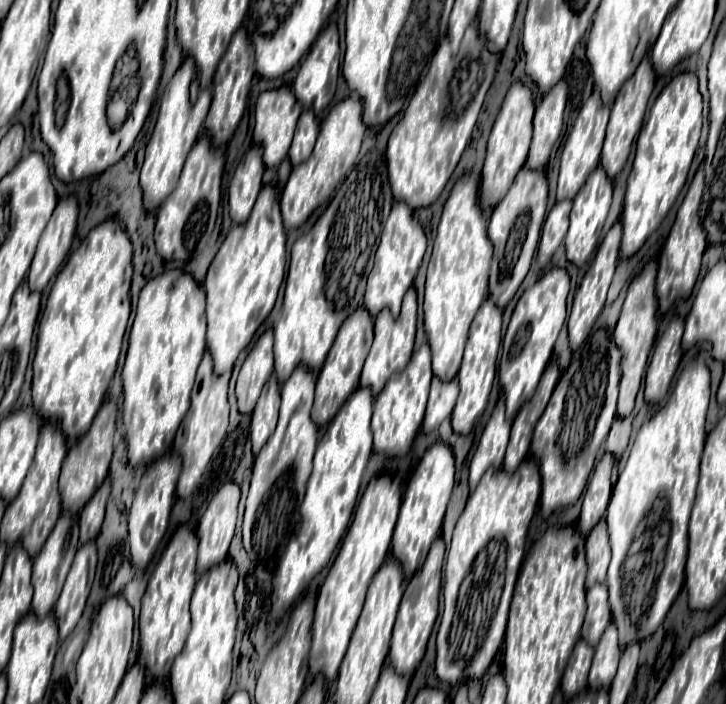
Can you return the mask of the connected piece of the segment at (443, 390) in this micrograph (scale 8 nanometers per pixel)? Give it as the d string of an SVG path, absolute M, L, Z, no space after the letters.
M433 376L431 390L429 390L429 402L427 402L427 410L425 410L423 432L429 434L431 430L437 430L439 424L451 416L457 394L459 394L457 378L449 380L449 382L441 382L441 378Z

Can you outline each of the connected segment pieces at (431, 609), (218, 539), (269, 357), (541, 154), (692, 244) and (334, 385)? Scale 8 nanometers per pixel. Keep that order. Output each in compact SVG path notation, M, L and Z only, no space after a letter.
M437 538L433 542L433 546L429 548L429 554L427 554L423 566L413 574L413 578L409 580L409 584L407 584L407 588L403 592L401 606L399 606L399 614L397 614L395 628L393 628L391 650L389 650L389 660L391 660L393 668L399 674L413 676L415 668L419 666L419 662L421 662L421 658L425 654L425 646L427 646L431 628L433 628L435 618L437 618L437 608L439 608L443 554L445 554L445 542L443 542L443 538Z
M237 482L223 484L215 496L211 498L207 510L203 512L197 536L199 536L199 552L197 552L197 572L213 568L215 564L227 558L229 542L233 538L235 522L237 522L237 504L241 490Z
M267 328L249 348L237 378L239 412L251 414L259 392L273 372L273 332Z
M557 82L535 108L533 140L527 156L529 168L545 168L551 148L563 128L563 112L567 104L567 82Z
M703 168L697 170L687 194L685 194L685 200L683 204L679 206L677 210L677 218L671 226L671 232L665 240L665 246L661 250L661 256L659 256L659 272L657 272L657 298L659 298L659 312L665 314L677 298L687 298L693 290L693 284L699 276L699 268L701 268L701 256L703 256L703 250L707 248L707 232L701 224L701 218L699 218L699 204L701 204L701 196L703 196L703 188L705 188L705 182L703 182Z
M357 306L357 310L353 310L353 314L349 314L349 318L345 318L345 322L341 324L341 330L337 332L337 338L329 350L329 358L325 360L325 366L317 376L315 406L313 406L315 424L319 426L327 424L337 414L347 396L359 386L359 374L369 354L371 342L373 342L373 316L363 306Z

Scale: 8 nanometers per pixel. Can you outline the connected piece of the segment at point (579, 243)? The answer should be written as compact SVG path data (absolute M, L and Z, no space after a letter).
M599 164L597 170L593 170L593 174L589 174L585 186L581 186L581 190L577 192L577 196L573 198L573 208L571 208L571 224L569 224L569 232L565 238L565 248L567 248L567 260L571 260L573 264L581 266L587 260L591 260L591 256L597 250L597 244L603 238L603 224L607 218L607 210L611 204L611 178L605 174L603 166Z

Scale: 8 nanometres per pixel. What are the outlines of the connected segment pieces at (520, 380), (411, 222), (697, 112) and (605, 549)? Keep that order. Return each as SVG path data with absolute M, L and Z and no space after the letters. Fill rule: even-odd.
M551 266L531 288L527 288L523 292L523 296L519 298L513 314L511 314L511 322L507 328L507 336L503 338L505 344L505 352L519 352L519 354L507 354L501 356L499 362L499 382L505 390L505 402L507 402L507 416L513 418L517 414L517 410L523 406L523 402L527 402L547 366L547 362L551 360L553 354L553 346L557 340L557 334L565 322L565 300L569 294L569 274L565 268L559 266ZM523 326L527 326L527 336L525 336L525 344L521 344L521 348L517 350L517 334L519 330L523 330Z
M395 202L391 208L391 214L381 230L379 248L375 252L373 268L367 276L367 288L365 288L365 308L377 316L381 308L389 308L393 316L399 314L401 298L407 292L407 288L413 284L413 278L421 266L423 254L427 248L427 238L423 232L423 226L415 212L405 202Z
M681 72L671 78L671 82L655 98L649 118L637 138L635 162L627 182L625 206L621 214L621 256L631 256L643 246L645 238L661 224L683 188L701 136L701 108L701 94L693 72Z
M601 518L601 522L597 522L597 526L585 536L585 552L587 552L587 586L595 582L603 584L611 558L605 518Z

